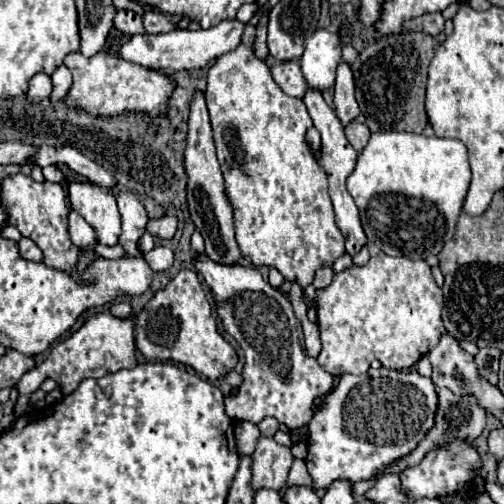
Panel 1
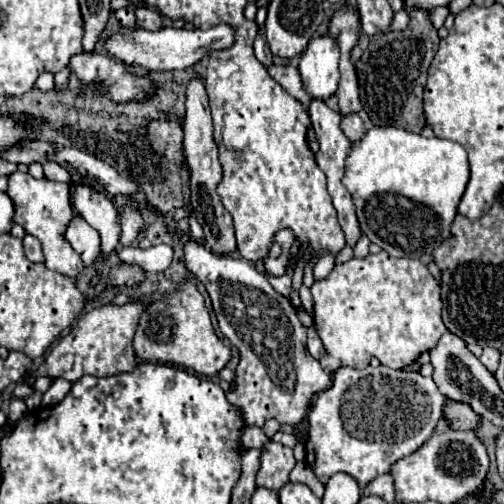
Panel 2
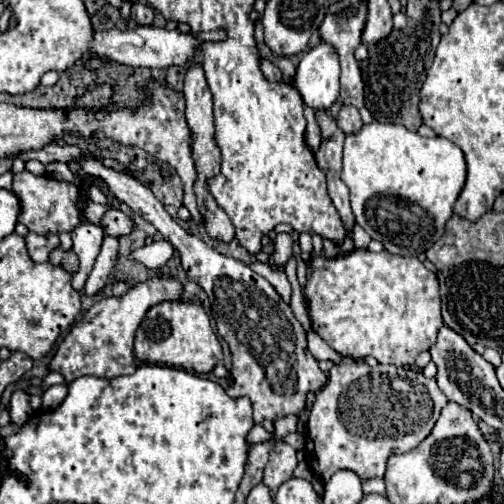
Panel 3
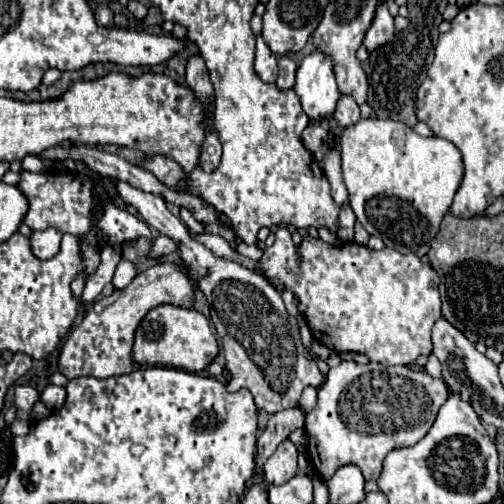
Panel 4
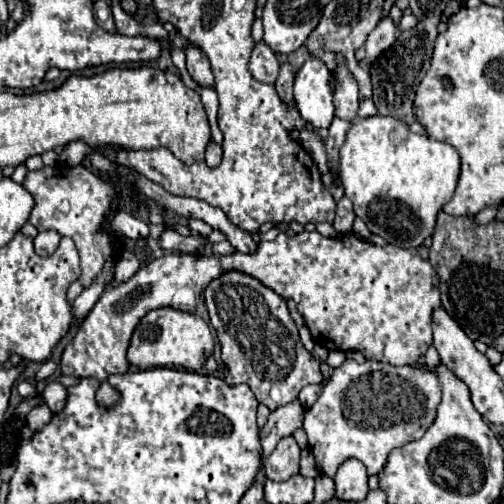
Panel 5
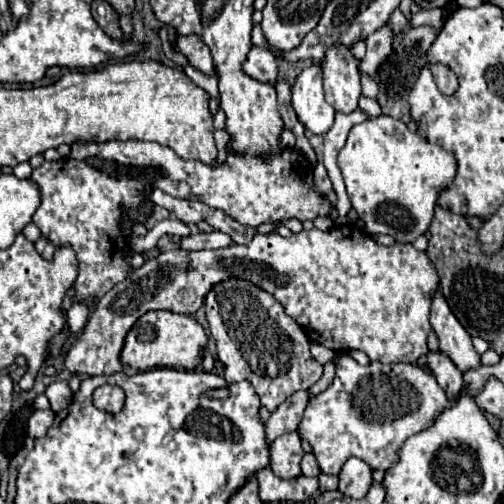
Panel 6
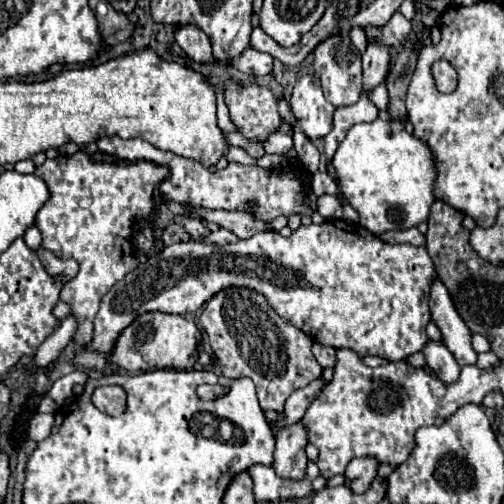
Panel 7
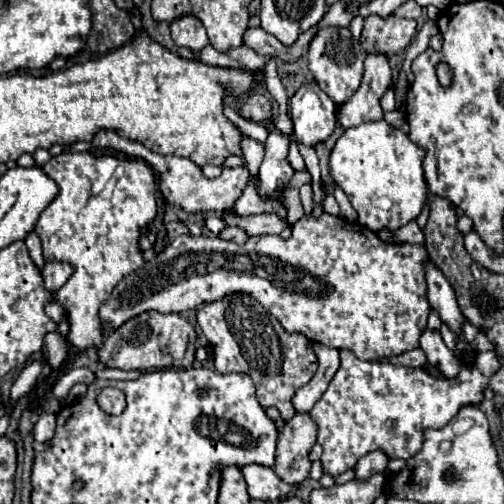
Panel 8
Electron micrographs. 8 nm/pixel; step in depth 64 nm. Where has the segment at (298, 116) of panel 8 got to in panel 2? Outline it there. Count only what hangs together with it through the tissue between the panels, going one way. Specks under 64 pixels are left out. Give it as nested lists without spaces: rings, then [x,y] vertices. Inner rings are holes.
[[[330,36],[314,38],[308,44],[298,64],[298,70],[302,76],[304,90],[310,98],[326,102],[336,92],[340,80],[338,60],[340,60],[340,50]]]

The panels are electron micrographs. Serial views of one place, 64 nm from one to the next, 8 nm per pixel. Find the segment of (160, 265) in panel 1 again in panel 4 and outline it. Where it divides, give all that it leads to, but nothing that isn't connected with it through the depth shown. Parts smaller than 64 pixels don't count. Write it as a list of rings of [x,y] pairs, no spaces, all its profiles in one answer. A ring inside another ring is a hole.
[[[160,236],[160,238],[154,240],[154,246],[152,246],[152,250],[150,250],[150,256],[152,256],[152,258],[160,258],[160,256],[170,254],[170,252],[174,252],[174,250],[178,250],[178,244],[176,244],[172,238],[168,238],[168,236]]]

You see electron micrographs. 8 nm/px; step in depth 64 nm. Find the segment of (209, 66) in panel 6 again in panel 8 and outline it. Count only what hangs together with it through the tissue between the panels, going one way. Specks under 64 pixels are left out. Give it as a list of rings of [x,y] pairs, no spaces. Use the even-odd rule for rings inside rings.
[[[178,16],[170,22],[170,32],[178,46],[186,46],[194,52],[202,50],[208,44],[206,28],[200,24],[200,20],[196,20],[196,16]]]

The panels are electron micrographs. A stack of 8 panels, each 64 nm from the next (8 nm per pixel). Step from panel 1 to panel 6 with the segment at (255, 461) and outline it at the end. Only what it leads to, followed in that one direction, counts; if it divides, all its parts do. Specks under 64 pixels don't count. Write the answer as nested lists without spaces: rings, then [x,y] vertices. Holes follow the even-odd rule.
[[[286,432],[284,436],[278,436],[272,442],[272,458],[270,468],[280,478],[296,478],[302,474],[300,460],[304,456],[300,434],[298,432]]]

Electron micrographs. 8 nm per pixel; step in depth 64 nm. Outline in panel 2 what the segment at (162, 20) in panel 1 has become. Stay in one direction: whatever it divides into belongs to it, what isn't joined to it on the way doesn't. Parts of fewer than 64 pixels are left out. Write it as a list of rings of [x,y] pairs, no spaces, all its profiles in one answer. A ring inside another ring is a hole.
[[[138,6],[136,8],[136,24],[140,28],[146,28],[146,30],[158,30],[162,28],[162,20],[160,20],[160,14],[152,8],[146,8],[146,6]]]

